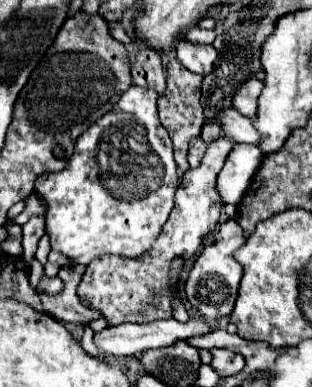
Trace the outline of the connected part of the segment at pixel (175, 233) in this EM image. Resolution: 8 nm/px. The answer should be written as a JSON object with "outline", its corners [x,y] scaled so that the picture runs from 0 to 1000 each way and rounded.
{"outline":[[[696,357],[663,377],[644,429],[625,439],[599,439],[587,450],[542,568],[529,574],[516,610],[503,615],[503,625],[478,651],[465,651],[433,672],[381,661],[330,661],[279,687],[266,724],[247,744],[247,760],[260,775],[279,775],[292,786],[292,801],[324,806],[324,817],[349,837],[394,837],[394,832],[471,837],[497,827],[554,822],[548,811],[554,775],[580,775],[580,760],[567,734],[548,729],[548,682],[561,667],[587,667],[593,677],[619,672],[644,651],[651,620],[689,594],[715,532],[696,491],[696,455],[740,382],[747,372],[728,357]]]}

